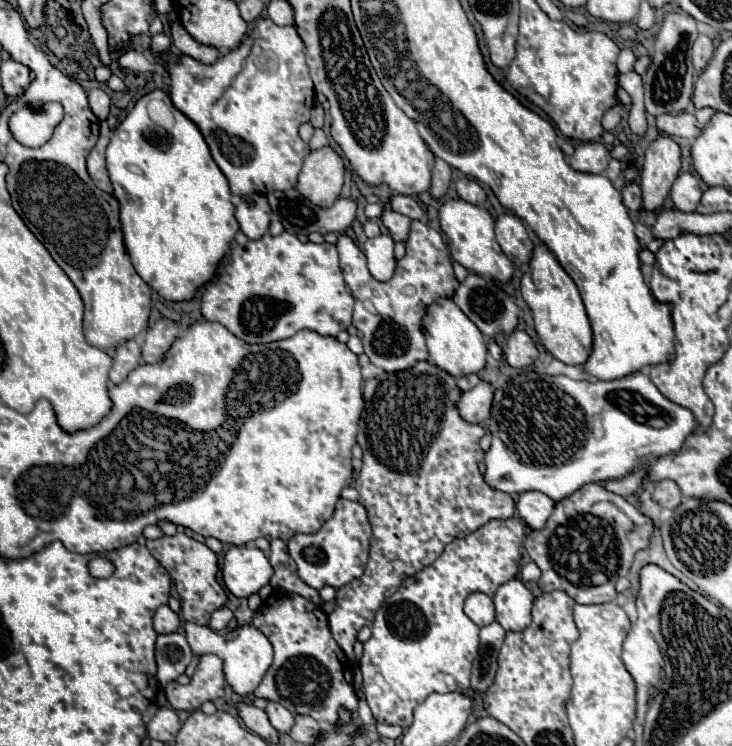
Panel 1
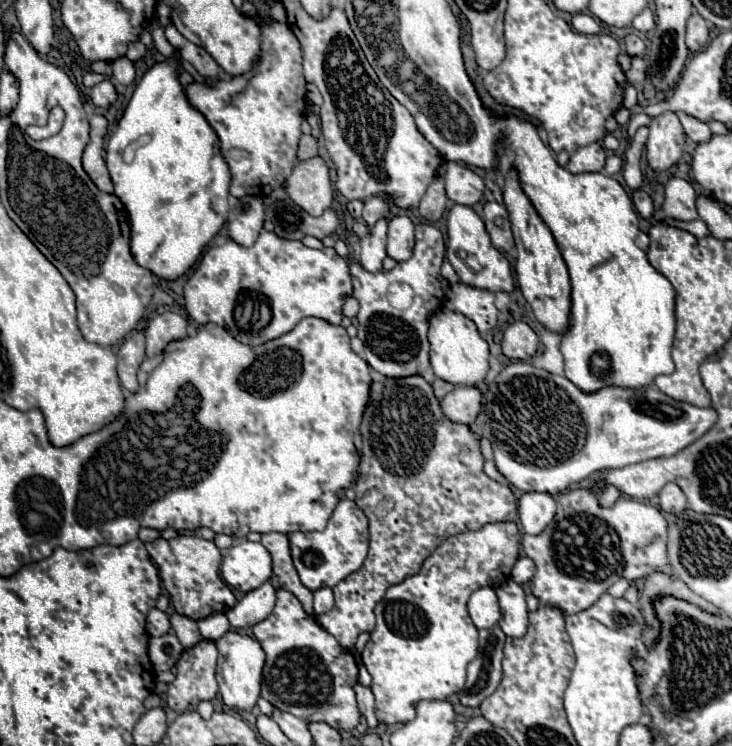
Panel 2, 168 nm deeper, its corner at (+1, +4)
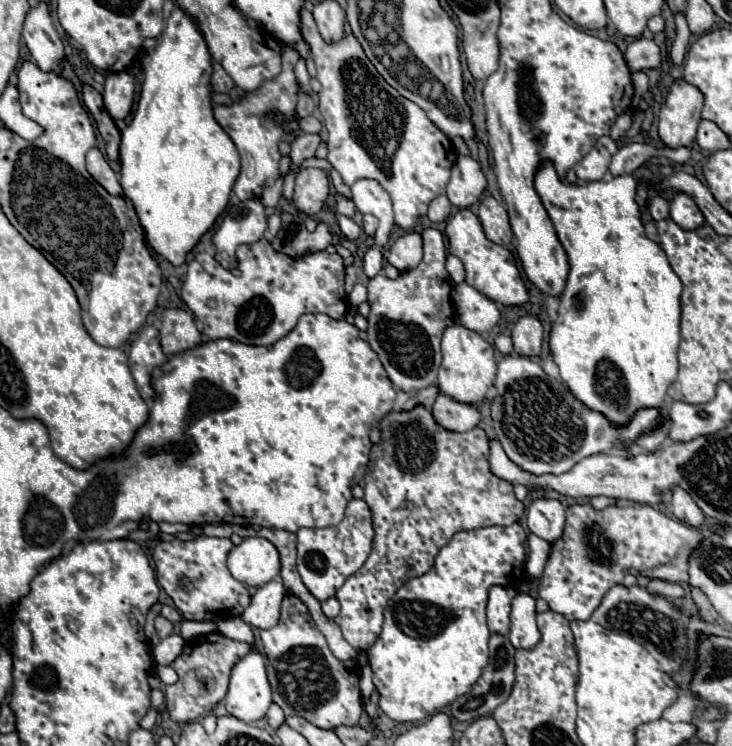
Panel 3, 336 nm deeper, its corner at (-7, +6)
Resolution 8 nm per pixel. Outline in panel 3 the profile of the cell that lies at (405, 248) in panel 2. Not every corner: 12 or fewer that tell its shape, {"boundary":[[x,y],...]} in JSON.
{"boundary":[[418,232],[400,236],[386,254],[400,274],[416,268],[422,258]]}

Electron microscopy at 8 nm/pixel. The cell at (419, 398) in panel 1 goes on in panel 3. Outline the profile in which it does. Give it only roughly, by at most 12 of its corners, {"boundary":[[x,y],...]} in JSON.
{"boundary":[[390,412],[364,500],[374,542],[338,590],[356,650],[460,530],[524,516],[482,428]]}

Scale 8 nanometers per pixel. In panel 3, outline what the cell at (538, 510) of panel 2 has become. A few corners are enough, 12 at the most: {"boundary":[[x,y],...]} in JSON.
{"boundary":[[538,498],[526,512],[526,526],[546,542],[564,530],[558,500]]}

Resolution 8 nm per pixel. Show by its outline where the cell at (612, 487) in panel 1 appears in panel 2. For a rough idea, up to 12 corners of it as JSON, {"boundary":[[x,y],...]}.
{"boundary":[[616,486],[608,488],[600,494],[602,506],[612,506],[620,496]]}

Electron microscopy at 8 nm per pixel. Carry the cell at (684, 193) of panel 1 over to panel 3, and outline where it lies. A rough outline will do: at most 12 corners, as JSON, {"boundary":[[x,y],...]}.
{"boundary":[[686,194],[674,196],[669,214],[682,230],[696,230],[704,214]]}

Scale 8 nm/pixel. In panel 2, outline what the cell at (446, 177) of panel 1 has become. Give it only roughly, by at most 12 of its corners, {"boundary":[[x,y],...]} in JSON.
{"boundary":[[446,162],[428,186],[418,210],[436,222],[448,208]]}

